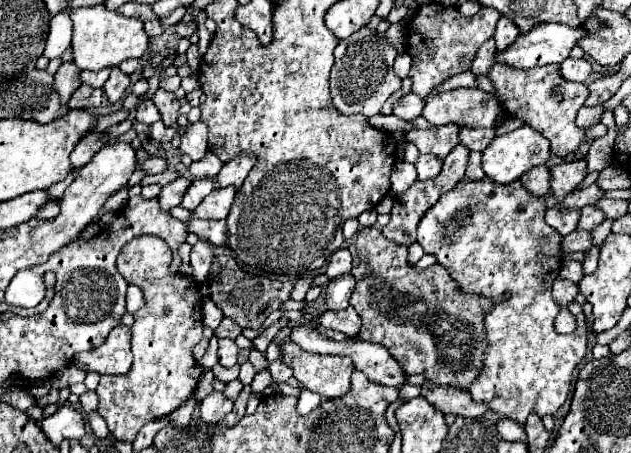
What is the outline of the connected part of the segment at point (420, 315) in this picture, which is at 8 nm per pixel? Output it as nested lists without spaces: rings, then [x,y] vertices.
[[[377,226],[361,228],[347,244],[347,250],[353,256],[353,278],[357,280],[355,290],[351,294],[351,306],[363,320],[363,328],[359,332],[359,340],[383,344],[391,356],[401,364],[401,368],[409,374],[423,374],[437,386],[449,384],[457,388],[469,388],[471,382],[483,368],[483,354],[487,350],[483,316],[491,310],[491,300],[483,296],[463,296],[451,280],[449,272],[435,264],[435,256],[424,254],[416,266],[407,264],[407,246],[395,244],[387,240]]]

